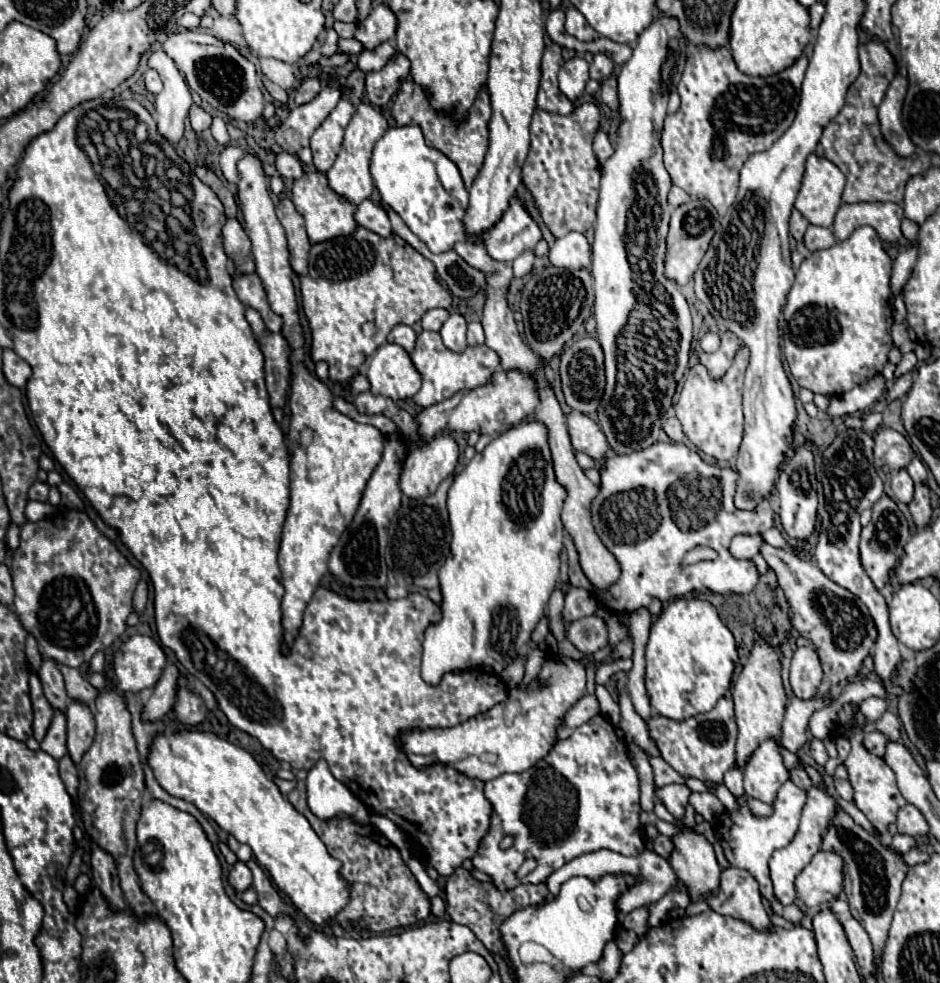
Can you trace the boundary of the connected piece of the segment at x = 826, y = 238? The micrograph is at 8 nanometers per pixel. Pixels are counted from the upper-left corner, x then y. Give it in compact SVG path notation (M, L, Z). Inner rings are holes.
M809 225L803 243L805 243L805 247L809 251L819 251L819 249L829 249L831 245L835 245L837 239L835 239L835 235L833 235L831 229L817 227L817 225Z

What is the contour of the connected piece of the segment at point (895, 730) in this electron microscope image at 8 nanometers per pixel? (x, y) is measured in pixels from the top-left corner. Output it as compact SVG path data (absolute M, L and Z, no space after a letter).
M887 709L877 723L863 725L863 731L865 731L865 733L867 733L867 731L873 731L873 729L883 731L891 741L899 741L899 717L897 717L897 713L893 713L893 711Z

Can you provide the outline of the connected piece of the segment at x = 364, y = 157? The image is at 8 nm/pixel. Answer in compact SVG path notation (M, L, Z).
M361 103L357 113L351 117L347 129L345 129L345 139L343 139L343 147L333 163L333 167L325 173L327 181L331 185L331 191L339 193L341 197L347 197L347 201L351 201L353 205L365 201L371 197L373 193L373 177L369 173L369 163L371 163L371 151L375 141L389 129L385 117L375 111L371 105Z

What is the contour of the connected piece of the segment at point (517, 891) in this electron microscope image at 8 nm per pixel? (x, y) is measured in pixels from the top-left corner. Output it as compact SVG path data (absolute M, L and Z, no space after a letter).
M463 867L455 869L455 873L447 879L445 885L445 893L447 893L447 913L451 917L453 923L461 923L467 925L477 939L495 955L501 955L507 961L507 951L505 945L501 941L501 933L499 927L501 923L515 911L525 909L529 905L543 905L547 901L547 885L519 885L513 891L499 891L495 889L491 882L481 882L471 877L471 873Z

